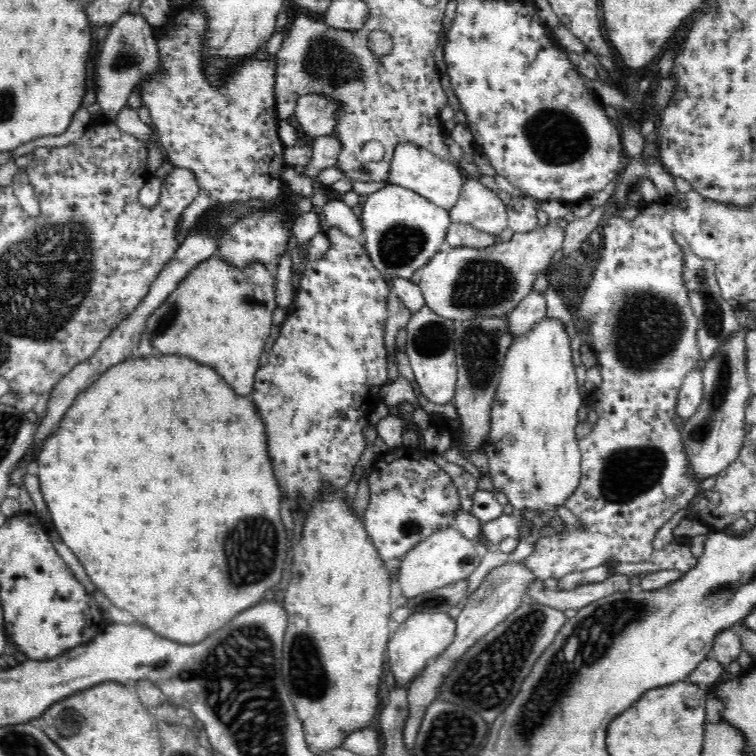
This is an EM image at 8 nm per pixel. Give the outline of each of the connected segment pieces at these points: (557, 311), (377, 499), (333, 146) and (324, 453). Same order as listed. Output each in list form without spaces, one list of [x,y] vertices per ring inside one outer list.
[[[548,283],[548,288],[545,292],[545,299],[546,299],[546,312],[545,316],[548,318],[557,318],[561,320],[563,324],[565,324],[565,331],[567,335],[571,338],[571,351],[572,351],[572,358],[573,363],[575,366],[581,364],[579,360],[579,348],[580,343],[582,342],[582,338],[580,338],[580,334],[578,334],[577,328],[574,326],[574,321],[570,318],[571,314],[566,307],[566,304],[556,291],[552,288],[553,286]]]
[[[389,447],[374,452],[374,464],[366,468],[362,484],[366,484],[363,524],[383,561],[400,559],[427,536],[451,528],[462,510],[454,480],[435,463],[432,453],[418,447]]]
[[[333,136],[316,137],[311,144],[311,157],[304,165],[304,172],[301,172],[301,175],[314,179],[324,168],[336,166],[338,151],[339,142]]]
[[[334,225],[328,226],[323,234],[329,247],[320,260],[306,264],[298,280],[292,312],[288,312],[288,320],[280,327],[266,366],[260,366],[254,373],[254,392],[250,396],[266,424],[268,452],[280,490],[291,499],[294,508],[298,500],[309,499],[315,493],[322,479],[328,479],[336,487],[348,484],[367,446],[363,428],[368,424],[372,408],[381,403],[380,388],[389,382],[384,329],[391,285],[363,254],[356,237]]]

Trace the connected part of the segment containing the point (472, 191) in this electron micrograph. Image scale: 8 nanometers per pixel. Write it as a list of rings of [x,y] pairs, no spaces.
[[[468,176],[456,204],[449,210],[449,217],[488,234],[499,235],[507,227],[506,205],[490,188]]]

